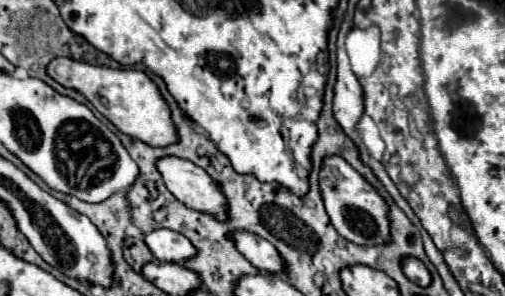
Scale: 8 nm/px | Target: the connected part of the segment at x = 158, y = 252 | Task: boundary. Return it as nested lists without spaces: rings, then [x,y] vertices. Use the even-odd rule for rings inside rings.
[[[156,228],[144,234],[144,242],[154,254],[154,258],[158,258],[160,262],[180,264],[186,258],[194,256],[194,246],[190,244],[190,240],[186,240],[186,236],[182,236],[180,232],[168,228]]]

